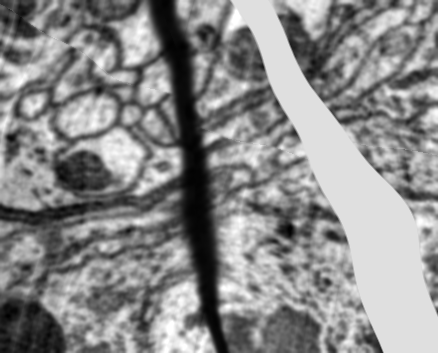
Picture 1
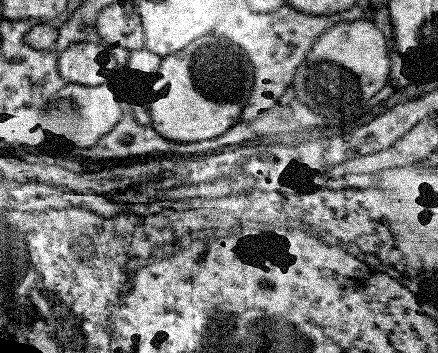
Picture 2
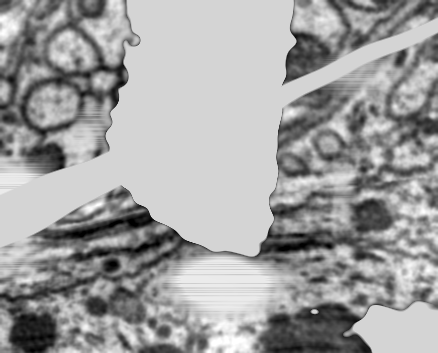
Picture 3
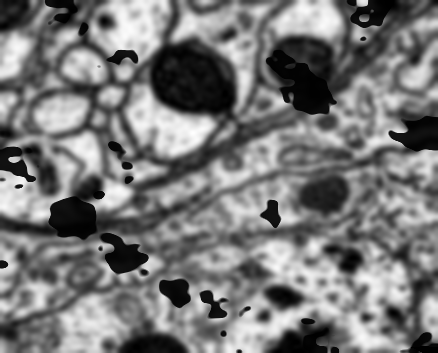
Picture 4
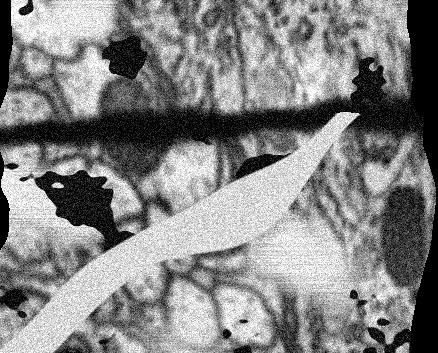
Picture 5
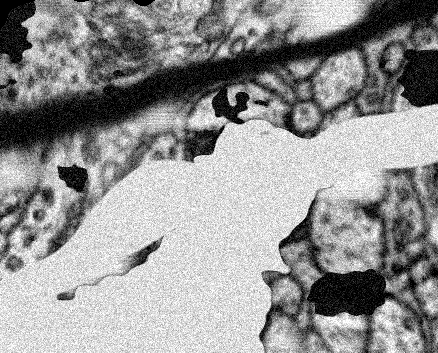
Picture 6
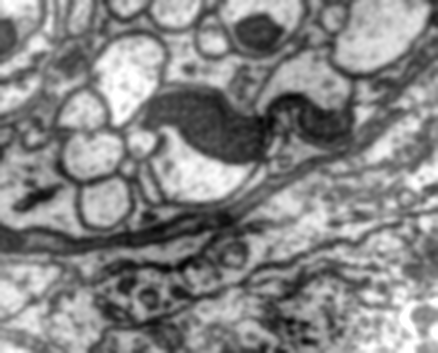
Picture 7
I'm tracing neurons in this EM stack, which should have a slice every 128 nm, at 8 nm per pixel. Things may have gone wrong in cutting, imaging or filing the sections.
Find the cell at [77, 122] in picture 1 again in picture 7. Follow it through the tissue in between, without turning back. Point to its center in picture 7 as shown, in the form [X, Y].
[90, 155]

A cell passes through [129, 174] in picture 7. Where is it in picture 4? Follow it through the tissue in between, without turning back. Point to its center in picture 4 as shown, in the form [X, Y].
[98, 119]

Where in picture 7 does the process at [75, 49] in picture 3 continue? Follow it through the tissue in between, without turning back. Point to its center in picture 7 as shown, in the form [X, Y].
[83, 111]

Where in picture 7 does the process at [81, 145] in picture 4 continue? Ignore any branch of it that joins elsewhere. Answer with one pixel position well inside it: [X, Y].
[104, 204]

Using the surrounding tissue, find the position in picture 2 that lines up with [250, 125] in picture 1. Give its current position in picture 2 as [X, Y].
[308, 146]

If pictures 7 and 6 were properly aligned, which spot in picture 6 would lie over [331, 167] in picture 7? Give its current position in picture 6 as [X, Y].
[115, 158]

